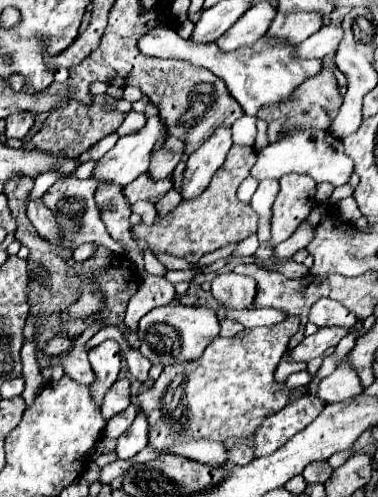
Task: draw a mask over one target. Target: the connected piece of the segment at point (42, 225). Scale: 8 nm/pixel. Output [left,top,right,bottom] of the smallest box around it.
[27,198,59,244]

